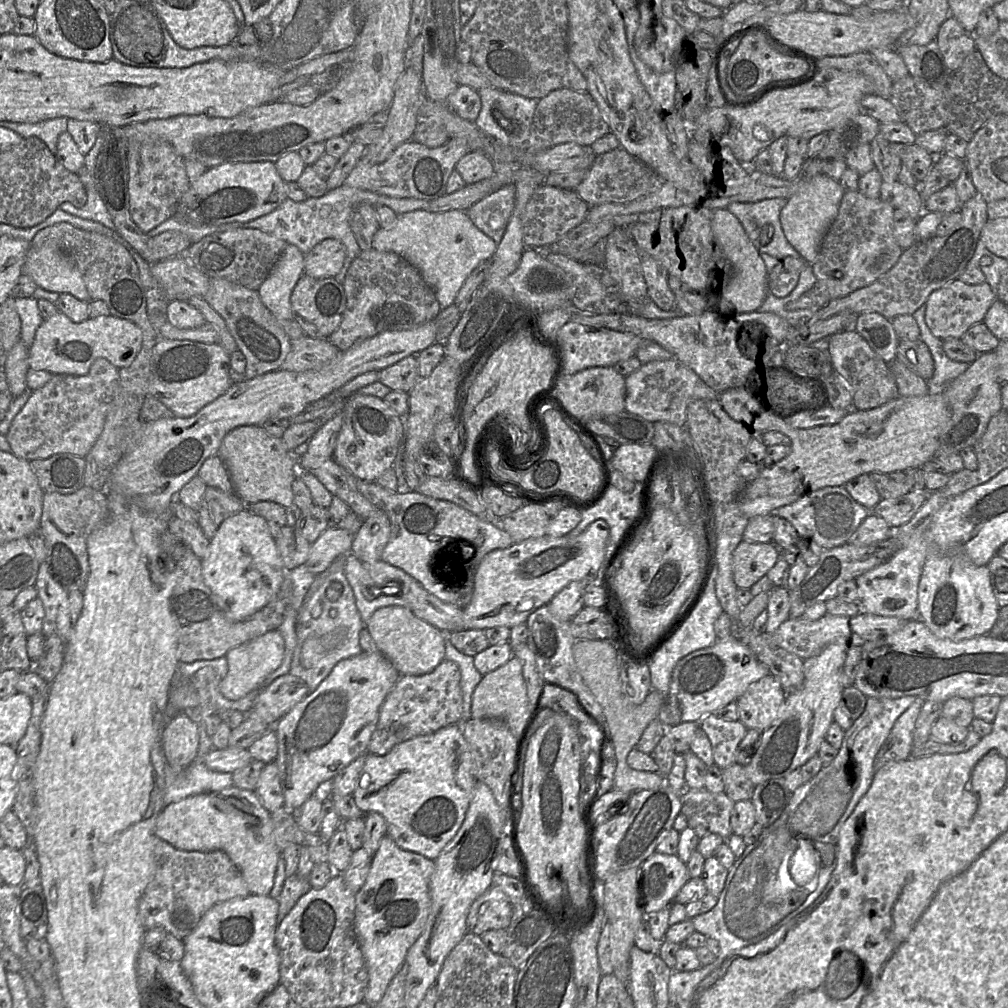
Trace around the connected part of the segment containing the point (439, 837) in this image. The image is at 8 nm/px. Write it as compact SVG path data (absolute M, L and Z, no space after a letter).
M453 724L426 735L416 736L394 746L386 755L367 752L366 760L352 794L365 814L378 813L387 823L387 834L402 849L432 861L456 835L465 819L477 780L470 773L471 756L462 724Z

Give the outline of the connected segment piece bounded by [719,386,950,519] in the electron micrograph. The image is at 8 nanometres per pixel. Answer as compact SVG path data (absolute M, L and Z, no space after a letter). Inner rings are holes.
M745 386L730 388L719 394L720 405L727 414L749 428L753 434L778 431L791 440L791 451L787 457L764 466L757 478L747 481L741 510L749 519L769 514L818 489L844 486L862 474L920 468L926 462L936 459L940 438L950 418L943 392L931 391L921 397L899 395L870 410L851 410L833 425L800 429L792 427L786 420L761 406Z

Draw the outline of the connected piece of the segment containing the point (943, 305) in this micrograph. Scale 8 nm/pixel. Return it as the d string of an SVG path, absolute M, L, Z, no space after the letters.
M956 279L942 288L933 291L926 301L925 322L934 336L941 340L961 338L973 325L984 322L997 294L985 281L981 284L968 284Z

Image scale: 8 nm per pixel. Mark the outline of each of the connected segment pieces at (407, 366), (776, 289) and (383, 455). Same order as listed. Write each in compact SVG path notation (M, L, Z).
M417 355L405 357L378 372L378 382L397 392L410 392L418 378Z
M785 257L768 272L768 292L776 297L787 296L797 285L804 259Z
M357 392L346 399L341 413L342 425L332 459L355 478L373 483L394 466L405 436L402 419L380 398Z

